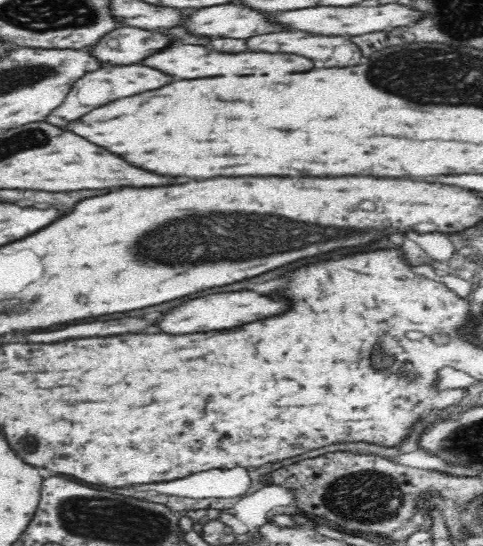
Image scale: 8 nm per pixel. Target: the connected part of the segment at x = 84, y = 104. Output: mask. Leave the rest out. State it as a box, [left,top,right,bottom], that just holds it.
[46,66,172,126]

